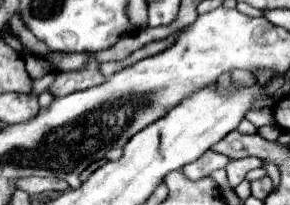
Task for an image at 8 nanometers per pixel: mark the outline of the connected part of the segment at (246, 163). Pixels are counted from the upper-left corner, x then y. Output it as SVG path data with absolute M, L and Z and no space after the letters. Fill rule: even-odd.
M240 158L240 160L230 160L230 164L226 166L226 172L228 172L228 180L232 184L232 188L236 188L244 176L254 170L254 168L260 168L262 166L262 160L260 158Z

